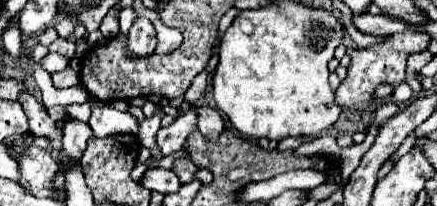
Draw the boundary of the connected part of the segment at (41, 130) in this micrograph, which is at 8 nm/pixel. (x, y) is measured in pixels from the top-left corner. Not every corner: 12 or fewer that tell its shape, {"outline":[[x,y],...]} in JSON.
{"outline":[[20,94],[30,134],[48,138],[54,150],[62,148],[62,128],[32,94]]}

